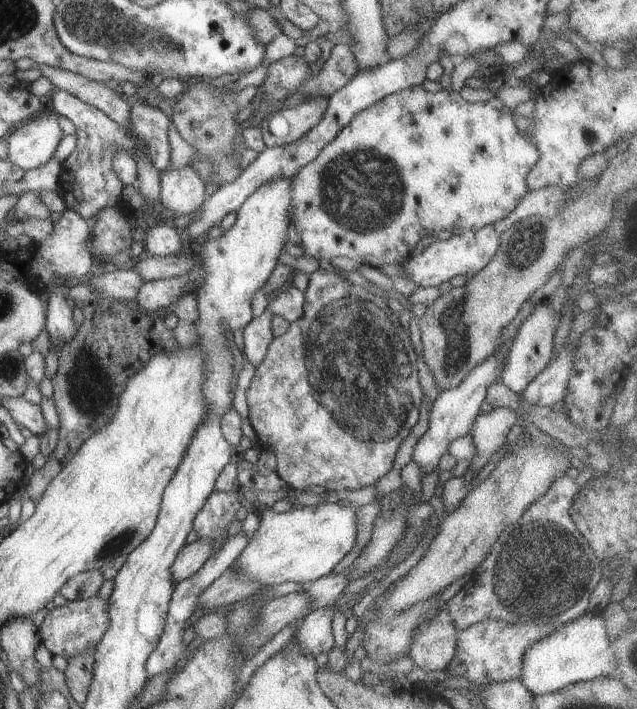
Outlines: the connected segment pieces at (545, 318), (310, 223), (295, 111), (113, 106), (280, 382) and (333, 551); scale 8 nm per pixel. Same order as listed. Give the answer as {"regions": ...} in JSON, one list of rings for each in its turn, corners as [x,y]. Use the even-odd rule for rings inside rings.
{"regions":[[[[546,300],[535,307],[534,311],[520,325],[517,336],[509,348],[500,382],[519,393],[547,367],[552,359],[552,351],[555,348],[552,340],[555,338],[561,318],[562,314],[557,313]]],[[[416,85],[397,93],[389,94],[368,108],[358,111],[350,122],[340,129],[336,138],[330,144],[324,145],[320,154],[308,164],[305,164],[291,178],[291,201],[293,205],[289,210],[291,220],[289,226],[289,242],[301,246],[306,254],[320,260],[334,258],[334,256],[348,256],[358,264],[381,268],[384,264],[402,265],[414,254],[416,244],[438,230],[481,229],[483,226],[494,224],[506,218],[524,195],[530,190],[527,185],[527,174],[538,162],[539,150],[533,142],[520,132],[512,119],[512,110],[504,105],[498,97],[489,101],[471,103],[466,101],[459,92],[442,90],[432,93]]],[[[310,98],[300,106],[274,112],[271,116],[280,114],[282,120],[288,122],[289,132],[286,136],[276,136],[269,131],[268,124],[271,116],[266,115],[261,122],[260,129],[265,146],[268,148],[281,147],[300,140],[320,122],[328,105],[328,98]]],[[[35,64],[35,68],[40,69],[43,76],[50,79],[54,88],[70,91],[82,102],[105,112],[118,126],[126,125],[129,128],[131,106],[125,96],[118,95],[104,83],[88,80],[85,76],[62,68],[38,64]]],[[[321,268],[309,275],[302,316],[289,323],[289,329],[282,336],[273,337],[262,362],[259,362],[256,367],[246,391],[247,403],[250,408],[248,419],[256,432],[257,441],[262,450],[272,452],[276,456],[276,472],[294,490],[306,491],[306,487],[313,484],[332,491],[359,489],[364,485],[376,483],[392,468],[399,445],[418,422],[423,400],[423,390],[419,383],[416,348],[410,341],[410,334],[402,329],[402,322],[398,320],[398,317],[399,313],[390,309],[386,295],[378,296],[362,286],[348,284],[346,279],[338,274],[327,272]]],[[[349,503],[296,506],[283,513],[267,508],[260,514],[258,529],[231,566],[245,579],[256,580],[266,587],[286,581],[302,584],[320,579],[356,544],[358,507]]]]}

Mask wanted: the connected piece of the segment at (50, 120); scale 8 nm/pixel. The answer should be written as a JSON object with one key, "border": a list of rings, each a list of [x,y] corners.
{"border":[[[54,111],[30,118],[7,139],[6,159],[25,171],[46,164],[64,136],[58,118]]]}

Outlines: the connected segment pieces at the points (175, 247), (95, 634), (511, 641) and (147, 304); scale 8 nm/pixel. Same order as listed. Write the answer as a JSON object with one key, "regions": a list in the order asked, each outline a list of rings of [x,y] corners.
{"regions":[[[[172,223],[146,227],[146,233],[146,252],[154,257],[174,255],[182,246],[183,234]]],[[[97,596],[79,601],[68,601],[61,607],[49,610],[39,626],[41,642],[52,654],[59,654],[68,660],[83,650],[94,647],[109,627],[108,601]]],[[[484,619],[458,632],[457,649],[446,670],[451,677],[464,677],[475,682],[476,685],[519,679],[522,670],[522,657],[526,649],[540,638],[559,631],[561,626],[509,624],[503,620]]],[[[187,276],[146,281],[134,299],[148,312],[158,311],[184,296],[186,280]]]]}

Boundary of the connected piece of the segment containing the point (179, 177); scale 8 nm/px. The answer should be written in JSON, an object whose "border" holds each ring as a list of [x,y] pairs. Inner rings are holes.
{"border":[[[190,166],[162,172],[161,207],[176,215],[192,214],[200,210],[207,196],[204,182]]]}

